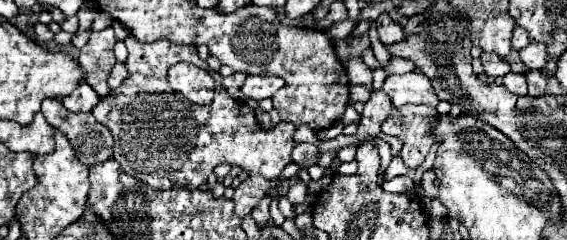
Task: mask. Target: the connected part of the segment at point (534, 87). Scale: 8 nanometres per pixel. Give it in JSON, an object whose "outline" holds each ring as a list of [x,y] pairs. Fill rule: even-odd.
{"outline":[[[528,71],[526,79],[528,79],[528,95],[530,97],[546,95],[546,83],[548,81],[546,81],[546,77],[540,71]]]}

